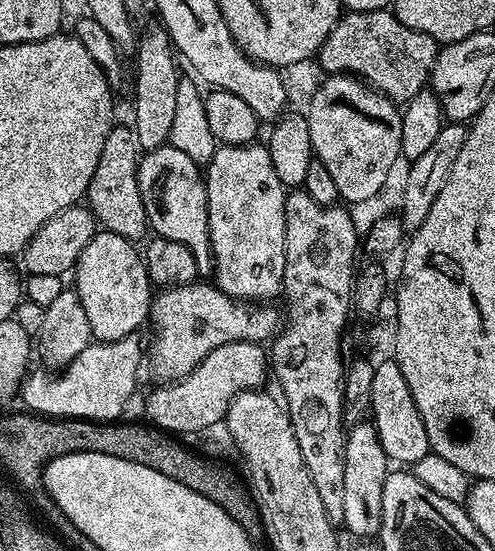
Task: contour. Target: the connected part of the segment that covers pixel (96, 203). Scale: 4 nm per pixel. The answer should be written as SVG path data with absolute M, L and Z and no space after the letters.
M112 124L109 135L105 135L97 171L93 171L93 179L89 179L85 205L106 232L124 236L135 243L139 241L138 237L146 238L149 233L145 203L141 203L141 187L137 187L141 150L134 128L130 124L119 124Z

